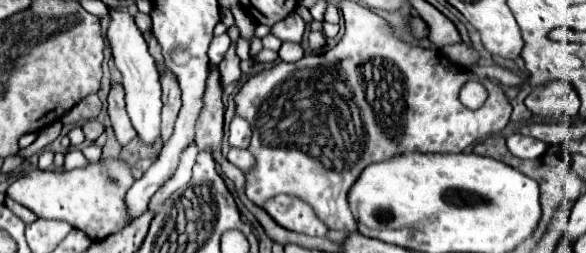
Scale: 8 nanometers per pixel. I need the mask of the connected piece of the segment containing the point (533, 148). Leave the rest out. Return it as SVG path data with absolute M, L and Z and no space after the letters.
M512 134L506 140L506 144L508 144L508 150L520 160L536 160L548 148L542 140L532 140L530 136L524 136L524 134Z

